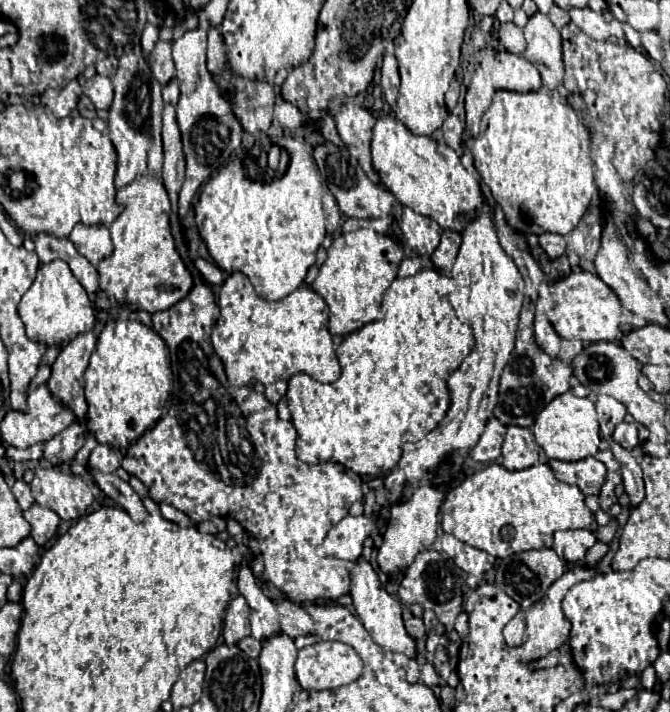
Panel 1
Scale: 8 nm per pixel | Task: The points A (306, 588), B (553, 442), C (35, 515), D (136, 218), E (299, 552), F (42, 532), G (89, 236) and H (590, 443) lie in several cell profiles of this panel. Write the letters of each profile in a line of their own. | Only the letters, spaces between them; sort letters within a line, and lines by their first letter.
A E
B H
C F
D
G

